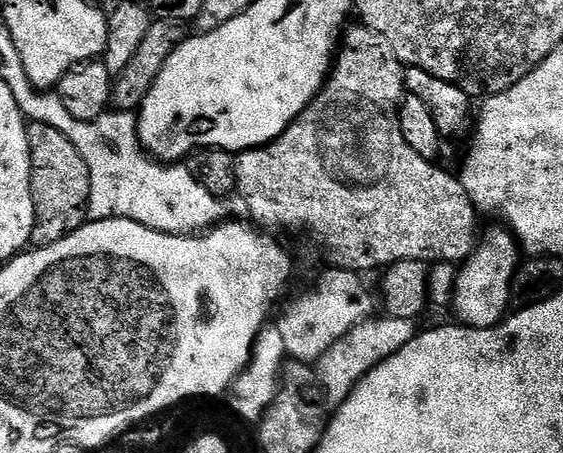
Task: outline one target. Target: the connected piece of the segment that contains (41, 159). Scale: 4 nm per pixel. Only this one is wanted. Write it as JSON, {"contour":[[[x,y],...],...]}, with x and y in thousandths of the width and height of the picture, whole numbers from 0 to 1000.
{"contour":[[[52,272],[44,291],[55,338],[55,426],[66,481],[55,536],[60,547],[98,541],[98,532],[112,532],[112,523],[149,501],[158,483],[162,382],[140,329],[133,329],[105,285],[91,285],[91,276],[75,272]]]}

